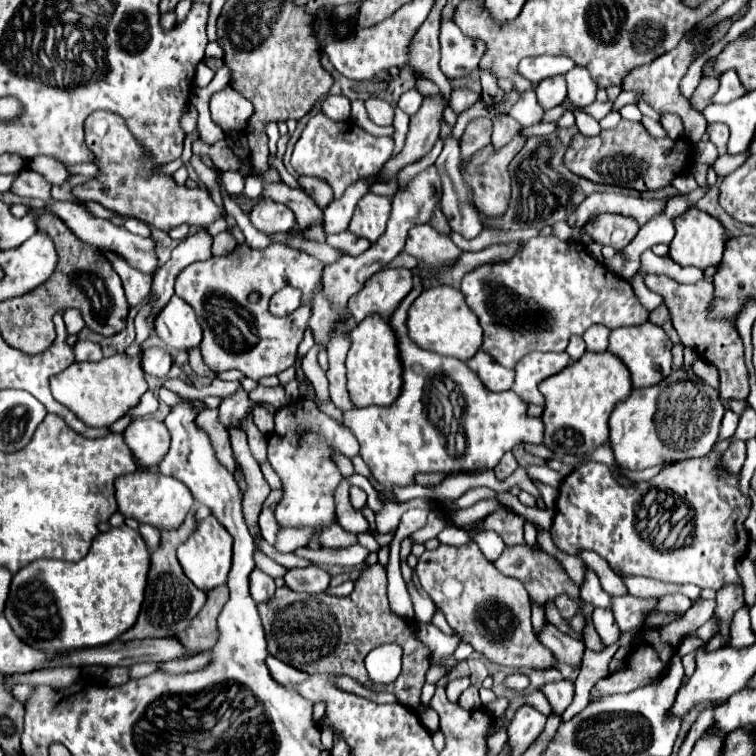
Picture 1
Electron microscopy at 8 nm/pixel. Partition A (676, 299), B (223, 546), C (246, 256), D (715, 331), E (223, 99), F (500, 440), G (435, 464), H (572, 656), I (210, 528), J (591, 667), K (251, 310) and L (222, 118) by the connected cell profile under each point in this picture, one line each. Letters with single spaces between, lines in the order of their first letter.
A D
B I
C K
E L
F G
H
J

